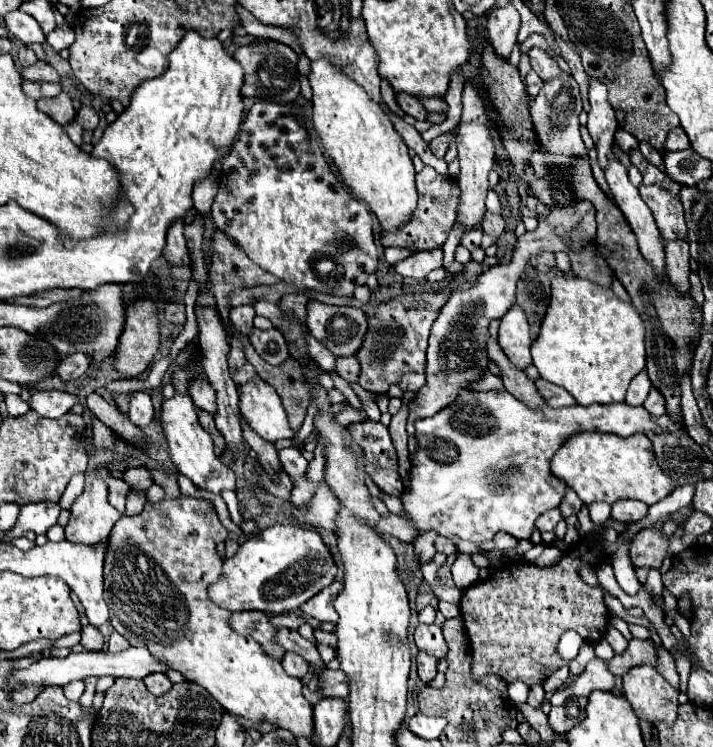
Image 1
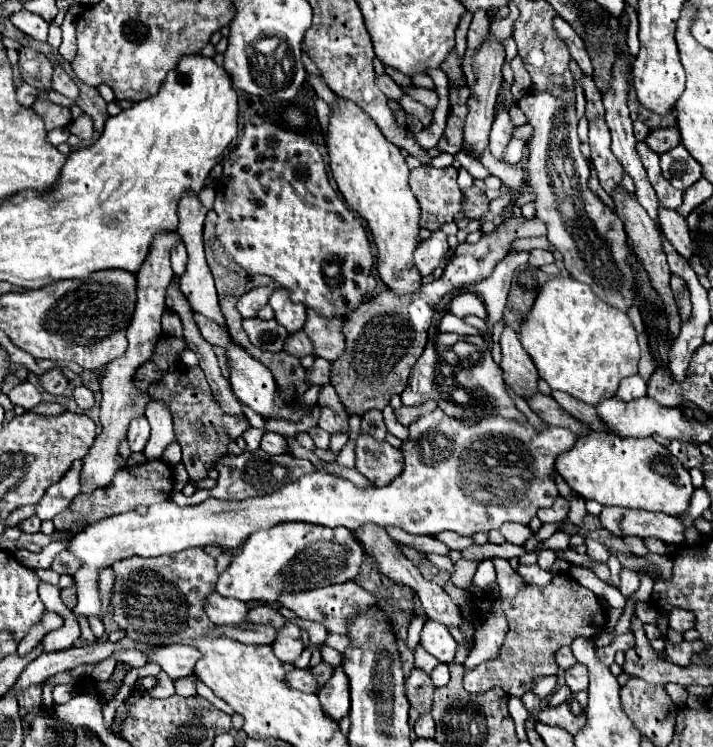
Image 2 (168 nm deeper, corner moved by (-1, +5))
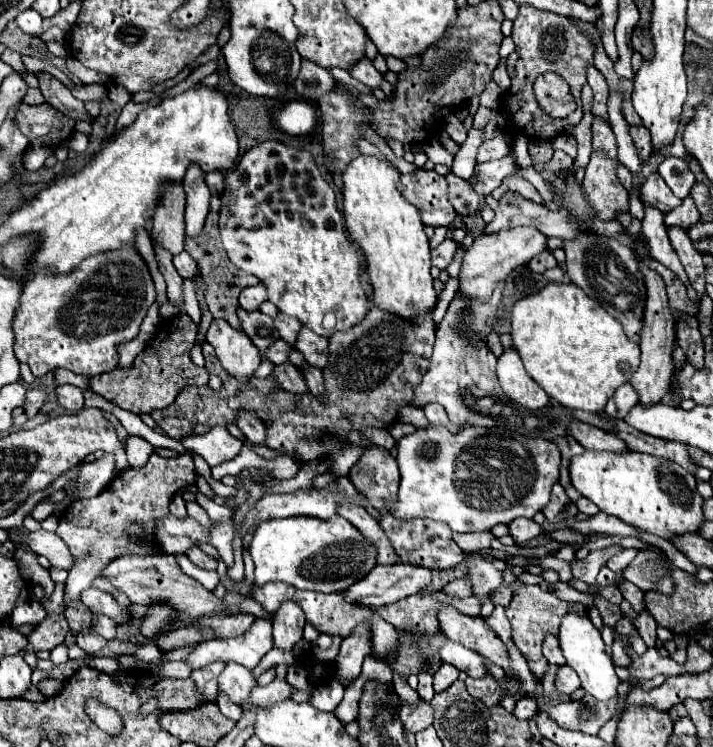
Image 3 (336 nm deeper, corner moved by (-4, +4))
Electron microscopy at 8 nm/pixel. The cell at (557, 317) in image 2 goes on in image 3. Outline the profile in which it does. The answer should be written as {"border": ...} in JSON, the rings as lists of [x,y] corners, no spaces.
{"border":[[[547,283],[539,293],[517,301],[511,311],[511,337],[527,373],[545,389],[549,397],[569,409],[591,413],[603,411],[615,389],[627,383],[639,367],[639,345],[625,335],[615,317],[611,317],[597,301],[591,301],[591,297],[587,297],[583,289],[573,283]]]}

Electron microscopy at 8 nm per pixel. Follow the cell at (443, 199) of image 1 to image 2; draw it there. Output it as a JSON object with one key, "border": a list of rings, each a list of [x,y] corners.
{"border":[[[422,164],[420,168],[410,172],[410,188],[414,192],[414,196],[418,198],[418,204],[422,208],[422,218],[420,218],[420,226],[428,228],[430,232],[436,232],[444,222],[452,222],[454,216],[460,212],[462,206],[462,192],[458,188],[458,170],[454,166],[448,168],[432,168]]]}

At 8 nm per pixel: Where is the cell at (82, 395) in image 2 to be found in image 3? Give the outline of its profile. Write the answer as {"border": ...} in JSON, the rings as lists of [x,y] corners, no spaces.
{"border":[[[61,385],[57,389],[59,395],[59,403],[67,409],[67,411],[81,411],[85,407],[85,395],[83,389],[75,387],[75,385]]]}

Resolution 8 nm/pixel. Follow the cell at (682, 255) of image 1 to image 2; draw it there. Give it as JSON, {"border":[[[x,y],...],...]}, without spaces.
{"border":[[[672,276],[670,288],[672,288],[674,300],[676,300],[676,304],[678,304],[678,314],[680,314],[682,322],[688,322],[688,318],[690,318],[690,296],[688,296],[686,284],[684,284],[680,278]]]}

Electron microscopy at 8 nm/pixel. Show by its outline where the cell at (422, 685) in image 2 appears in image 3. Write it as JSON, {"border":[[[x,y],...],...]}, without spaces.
{"border":[[[419,699],[415,705],[403,701],[401,703],[401,723],[405,727],[405,731],[423,731],[427,729],[431,723],[433,723],[433,709],[431,709],[431,703]]]}

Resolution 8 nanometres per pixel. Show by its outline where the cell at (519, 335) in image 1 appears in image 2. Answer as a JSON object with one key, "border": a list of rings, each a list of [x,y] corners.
{"border":[[[510,326],[504,328],[500,346],[502,346],[500,368],[506,386],[524,400],[532,398],[532,394],[538,392],[538,372],[528,352],[522,348],[518,334]]]}

